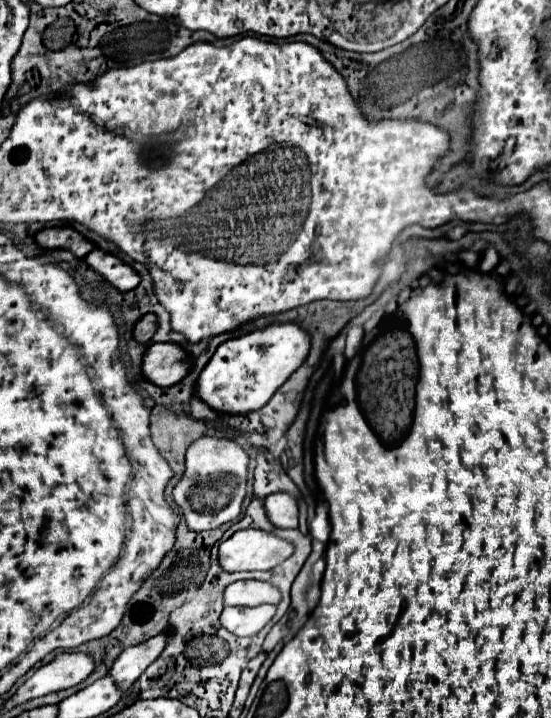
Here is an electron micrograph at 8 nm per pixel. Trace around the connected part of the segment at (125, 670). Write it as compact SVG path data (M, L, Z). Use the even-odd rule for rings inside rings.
M161 633L141 645L127 647L127 651L123 651L115 659L107 675L115 679L115 685L119 687L119 691L127 691L139 679L139 675L161 655L165 643L167 643L167 635Z

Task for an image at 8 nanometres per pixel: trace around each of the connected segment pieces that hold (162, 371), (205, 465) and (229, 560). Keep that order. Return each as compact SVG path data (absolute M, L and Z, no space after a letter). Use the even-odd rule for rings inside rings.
M151 343L143 355L141 371L157 387L179 383L191 367L189 355L173 343Z
M199 437L195 443L191 443L185 457L185 473L173 489L173 501L183 511L187 527L195 533L201 533L235 521L241 513L241 503L245 499L249 463L245 451L229 439Z
M237 531L219 545L223 571L269 571L293 553L293 545L265 531Z

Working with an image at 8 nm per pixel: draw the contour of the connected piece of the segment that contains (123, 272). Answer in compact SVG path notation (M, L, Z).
M93 249L85 257L85 263L121 293L127 293L127 291L135 289L139 285L139 281L141 281L139 275L129 265L125 265L123 261L119 261L117 257L109 255L109 253L101 251L101 249Z

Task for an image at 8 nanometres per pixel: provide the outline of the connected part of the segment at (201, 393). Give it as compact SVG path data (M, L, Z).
M295 323L273 325L231 339L215 351L205 369L199 373L193 395L223 415L247 415L267 405L273 393L305 361L309 353L309 335Z

